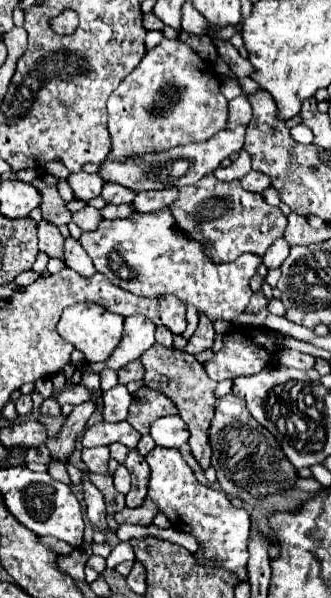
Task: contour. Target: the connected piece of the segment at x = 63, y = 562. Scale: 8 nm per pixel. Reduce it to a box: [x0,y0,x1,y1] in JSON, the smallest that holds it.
[57,526,94,580]

